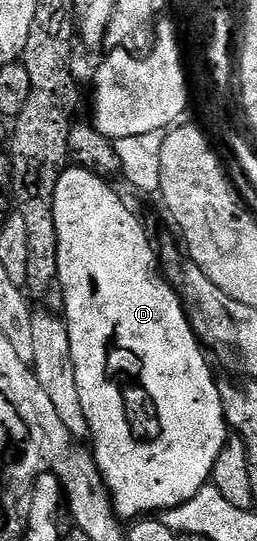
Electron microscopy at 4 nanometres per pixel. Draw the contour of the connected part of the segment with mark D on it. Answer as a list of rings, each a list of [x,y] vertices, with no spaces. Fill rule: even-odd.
[[[68,168],[62,173],[61,180],[56,184],[54,197],[54,215],[56,216],[56,236],[58,237],[58,263],[60,276],[58,285],[62,291],[62,305],[70,306],[70,343],[72,344],[72,360],[78,368],[78,387],[80,388],[80,405],[84,407],[84,420],[88,420],[94,462],[102,473],[106,489],[114,499],[114,513],[119,519],[138,520],[143,516],[154,516],[173,506],[184,504],[200,492],[200,488],[211,481],[214,465],[220,452],[226,447],[228,423],[226,410],[222,407],[222,397],[218,391],[219,383],[214,382],[214,374],[206,363],[207,355],[204,347],[194,335],[186,307],[182,305],[177,290],[166,281],[160,273],[160,262],[156,250],[150,247],[150,238],[142,227],[142,222],[122,203],[122,198],[113,190],[111,183],[104,178],[98,178],[92,172],[81,168]]]

